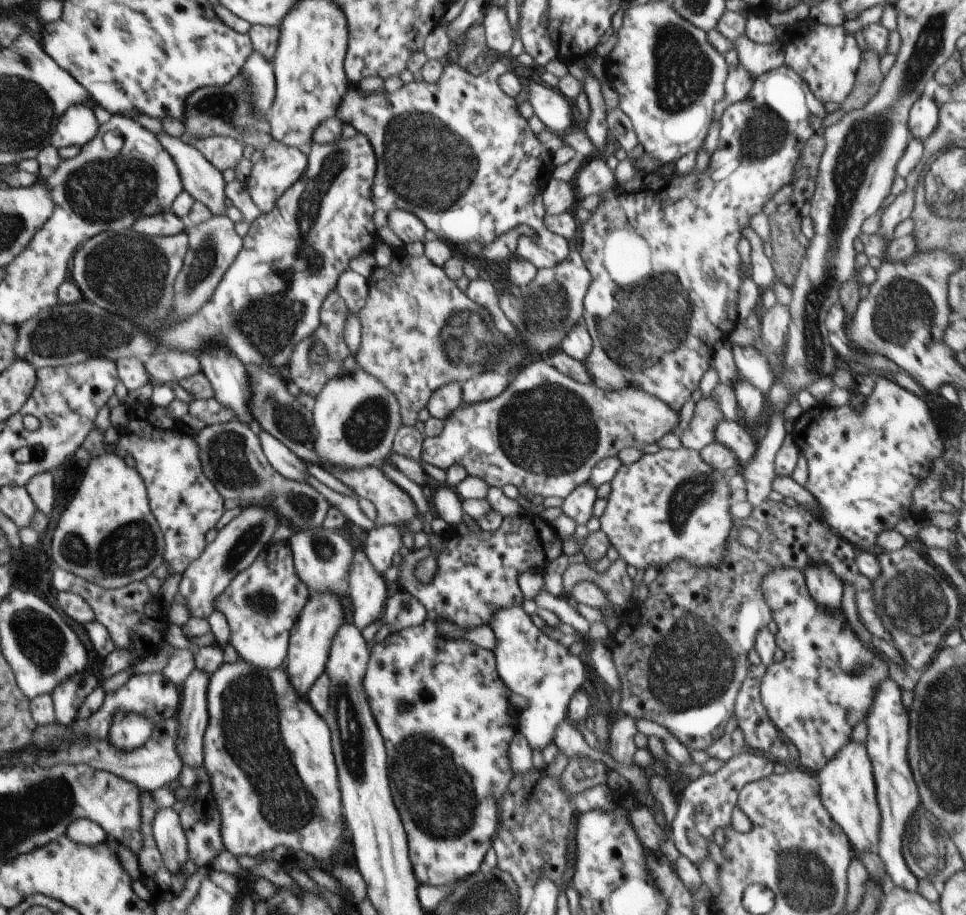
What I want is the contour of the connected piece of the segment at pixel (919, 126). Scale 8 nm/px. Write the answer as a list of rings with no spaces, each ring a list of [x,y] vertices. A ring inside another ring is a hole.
[[[929,92],[912,105],[909,112],[908,126],[912,137],[924,143],[933,131],[939,127],[938,124],[939,106]]]

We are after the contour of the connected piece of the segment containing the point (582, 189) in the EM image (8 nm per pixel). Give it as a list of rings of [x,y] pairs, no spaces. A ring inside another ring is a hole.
[[[592,156],[578,168],[576,186],[580,198],[599,195],[608,192],[609,188],[616,185],[613,170],[606,161],[598,156]]]

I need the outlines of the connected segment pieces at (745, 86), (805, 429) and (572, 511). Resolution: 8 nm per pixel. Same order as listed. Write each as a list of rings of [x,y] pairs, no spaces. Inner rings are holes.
[[[739,63],[736,64],[736,66],[730,66],[728,70],[724,84],[724,100],[714,106],[714,116],[712,118],[713,123],[720,121],[726,106],[744,100],[744,98],[748,96],[748,90],[750,90],[751,87],[749,76],[746,74],[746,70],[744,70],[742,64]]]
[[[882,377],[875,378],[873,391],[866,397],[866,402],[864,402],[864,406],[862,406],[860,412],[852,410],[848,405],[834,408],[827,404],[818,404],[815,408],[804,411],[803,414],[795,420],[791,435],[794,444],[796,444],[796,448],[801,450],[802,456],[805,456],[808,461],[808,480],[804,484],[804,488],[806,488],[806,490],[814,496],[814,500],[820,504],[818,517],[843,539],[853,546],[866,551],[877,551],[876,540],[880,532],[894,529],[897,522],[900,522],[900,520],[919,516],[917,513],[913,512],[914,502],[912,502],[912,492],[914,492],[914,488],[916,488],[917,484],[919,484],[921,480],[926,479],[933,470],[943,469],[942,465],[938,465],[934,460],[943,458],[946,451],[944,442],[940,440],[938,426],[936,426],[936,422],[934,422],[934,418],[932,418],[932,412],[930,412],[928,404],[926,404],[924,400],[921,400],[918,395],[900,387],[897,382],[890,382],[890,380],[886,380]]]
[[[584,482],[564,500],[562,512],[570,516],[577,525],[586,525],[593,516],[592,510],[596,503],[596,490],[590,482]]]

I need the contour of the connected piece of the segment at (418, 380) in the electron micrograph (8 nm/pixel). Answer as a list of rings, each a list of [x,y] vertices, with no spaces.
[[[404,248],[402,249],[394,249],[394,251],[392,252],[392,261],[390,262],[390,264],[388,264],[387,268],[378,268],[376,267],[375,270],[372,272],[372,274],[370,274],[370,276],[368,276],[367,279],[368,285],[369,285],[369,294],[368,294],[368,298],[366,300],[365,306],[364,308],[362,308],[362,310],[360,310],[359,312],[359,320],[360,320],[360,326],[361,326],[361,344],[360,344],[360,348],[358,348],[358,352],[356,353],[356,362],[358,364],[358,366],[360,366],[360,368],[362,368],[362,370],[364,372],[366,372],[366,374],[370,374],[370,376],[374,376],[374,378],[376,378],[376,380],[378,380],[378,382],[380,384],[384,384],[384,386],[386,386],[386,390],[389,390],[390,392],[394,392],[394,398],[398,398],[398,404],[400,404],[400,416],[401,416],[401,420],[403,422],[403,425],[405,426],[416,426],[416,422],[418,422],[418,412],[420,412],[420,410],[422,410],[423,408],[426,407],[426,404],[428,404],[428,400],[430,400],[430,396],[432,396],[432,394],[437,391],[438,388],[441,388],[444,384],[449,384],[450,382],[456,382],[456,384],[460,384],[460,387],[462,387],[462,384],[466,383],[466,380],[470,380],[470,378],[473,378],[476,374],[479,374],[480,372],[485,372],[486,370],[499,370],[501,369],[502,371],[507,371],[508,373],[510,373],[510,370],[512,370],[512,368],[520,368],[520,366],[522,366],[522,364],[524,364],[524,362],[526,362],[526,360],[530,360],[530,358],[534,358],[534,356],[538,356],[538,354],[540,354],[540,356],[544,356],[544,358],[540,358],[540,359],[546,359],[550,354],[555,353],[556,351],[559,351],[559,342],[562,341],[562,338],[564,338],[564,336],[566,336],[566,332],[568,332],[568,330],[570,330],[570,328],[572,328],[572,326],[574,326],[574,324],[579,324],[581,322],[583,322],[583,299],[584,296],[586,296],[586,290],[588,290],[588,288],[590,287],[590,284],[592,283],[592,278],[590,275],[590,272],[586,269],[585,266],[585,261],[581,258],[580,254],[578,252],[570,252],[570,254],[568,254],[568,256],[566,256],[566,258],[564,258],[564,260],[562,260],[562,262],[560,262],[558,265],[555,265],[553,268],[542,268],[538,273],[537,276],[534,276],[534,280],[532,280],[532,282],[530,282],[530,285],[528,288],[525,288],[523,290],[523,296],[524,296],[524,300],[521,300],[522,302],[522,307],[520,309],[521,311],[521,318],[523,319],[523,327],[520,328],[520,334],[519,334],[519,339],[518,342],[511,342],[505,335],[504,333],[500,333],[495,327],[494,327],[494,323],[493,320],[490,316],[490,314],[488,313],[488,311],[486,309],[484,309],[482,306],[478,306],[478,304],[474,304],[474,302],[472,302],[472,300],[470,300],[470,298],[468,298],[468,296],[466,296],[466,294],[464,292],[460,291],[460,288],[458,288],[457,286],[457,282],[452,282],[452,280],[450,280],[450,278],[448,278],[448,276],[446,276],[446,274],[444,274],[444,270],[442,270],[442,267],[436,267],[434,264],[432,264],[432,262],[425,256],[425,254],[422,254],[422,256],[410,256],[410,254],[408,254]]]

